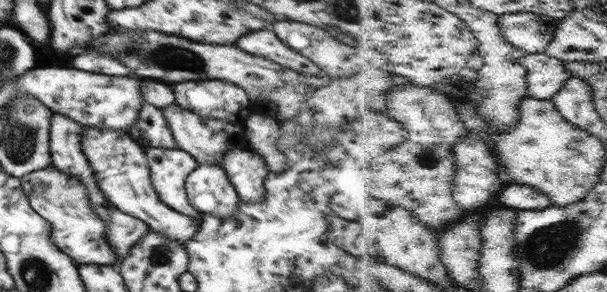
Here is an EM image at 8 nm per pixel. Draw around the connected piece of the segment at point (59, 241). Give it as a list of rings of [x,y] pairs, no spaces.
[[[52,163],[46,168],[32,171],[20,180],[21,189],[28,197],[30,206],[51,224],[53,241],[64,254],[77,265],[111,266],[112,263],[116,263],[115,250],[112,250],[106,238],[106,225],[91,207],[90,197],[83,182],[61,173]]]

